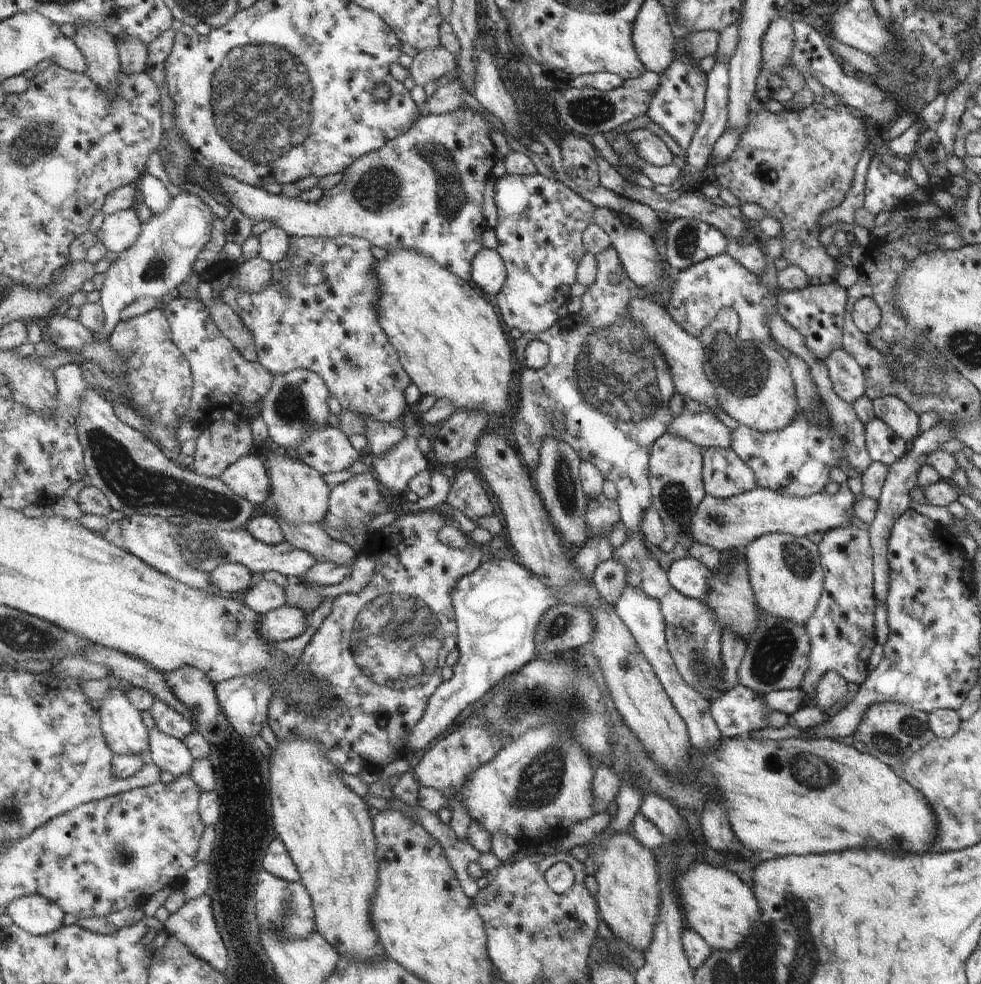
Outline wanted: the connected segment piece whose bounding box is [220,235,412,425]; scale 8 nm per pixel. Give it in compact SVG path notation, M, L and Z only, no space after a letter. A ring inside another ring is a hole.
M359 236L291 237L287 256L281 262L271 264L274 280L269 288L261 292L247 292L229 287L220 295L251 330L257 346L258 362L271 374L288 374L296 369L311 370L323 378L342 409L393 425L393 422L402 421L408 413L405 388L412 380L399 360L398 350L383 331L382 321L378 320L379 300L382 299L379 278L375 276L378 252L369 240Z

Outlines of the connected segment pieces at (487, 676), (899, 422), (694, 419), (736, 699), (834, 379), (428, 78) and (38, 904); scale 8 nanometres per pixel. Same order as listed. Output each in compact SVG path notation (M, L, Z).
M492 557L475 572L459 578L451 592L456 620L459 624L459 663L453 668L454 675L444 682L430 700L426 715L411 733L407 747L414 752L425 750L433 740L437 740L451 724L459 722L462 717L478 705L486 695L498 687L505 679L520 671L528 663L538 658L537 638L539 624L551 608L559 605L559 596L551 592L551 586L529 569L513 560L501 560Z
M879 396L871 405L874 417L893 430L907 445L920 433L918 415L895 396Z
M686 409L683 414L676 415L675 420L671 420L671 428L667 428L667 432L687 438L701 448L729 449L730 430L706 410L693 414Z
M739 684L708 702L707 708L721 738L733 738L766 728L767 712L770 712L761 695Z
M835 349L823 362L831 390L845 404L853 404L864 395L862 369L842 349Z
M433 48L423 50L413 58L410 67L408 68L410 78L414 81L415 85L421 87L429 82L435 82L439 78L445 77L445 74L457 70L458 58L444 48Z
M39 894L23 896L7 905L7 915L27 933L45 936L62 928L65 912Z

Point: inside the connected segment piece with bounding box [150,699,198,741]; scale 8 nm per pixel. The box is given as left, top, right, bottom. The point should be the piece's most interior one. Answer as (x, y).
(169, 721)

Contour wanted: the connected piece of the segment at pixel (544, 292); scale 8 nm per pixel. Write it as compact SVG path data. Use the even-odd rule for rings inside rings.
M508 175L498 178L494 186L494 201L498 209L498 221L494 228L499 255L507 270L506 284L496 296L497 306L507 328L516 328L521 333L540 334L558 323L557 310L571 300L571 286L578 282L579 262L586 256L583 232L595 223L595 206L579 196L562 181L537 175Z

